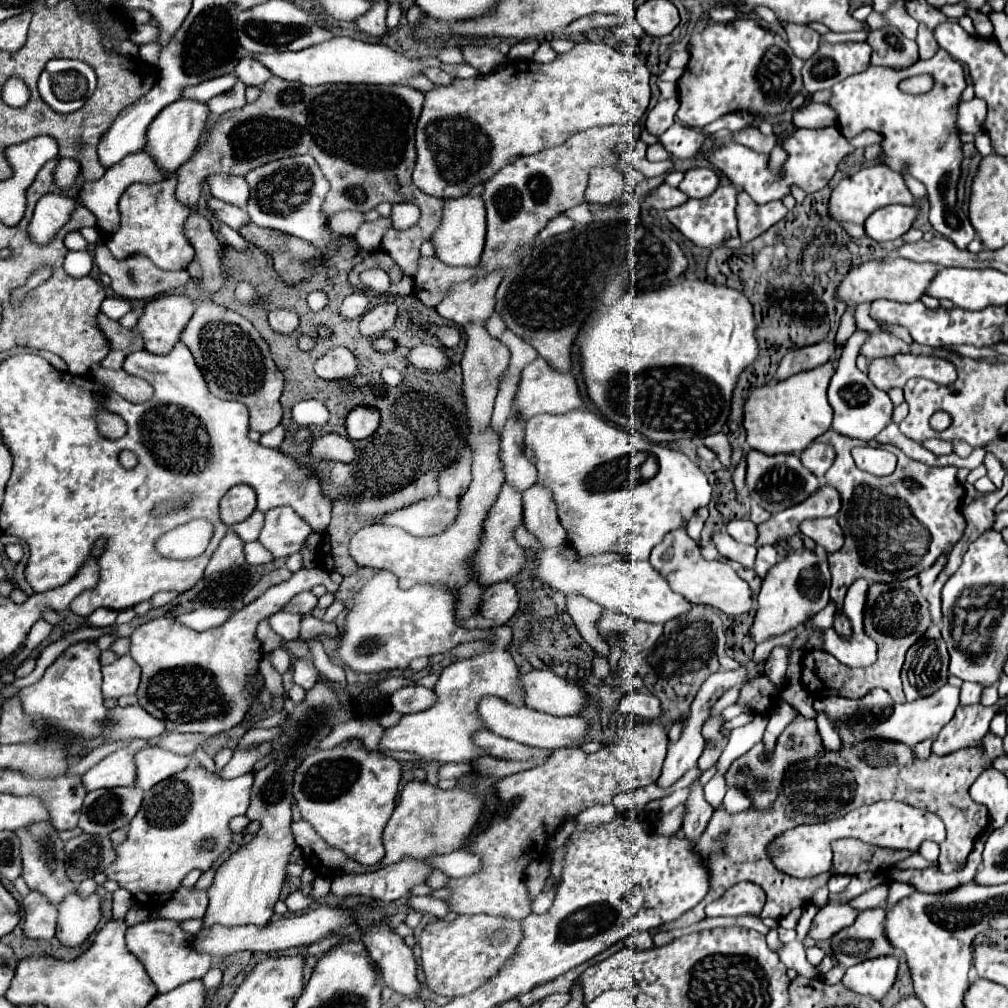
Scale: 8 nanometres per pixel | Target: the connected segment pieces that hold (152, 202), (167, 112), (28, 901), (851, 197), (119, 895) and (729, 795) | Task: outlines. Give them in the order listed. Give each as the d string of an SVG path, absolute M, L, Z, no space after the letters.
M176 176L166 178L160 184L146 186L134 184L120 198L120 228L110 238L106 246L112 254L146 254L162 270L186 270L194 260L194 250L182 234L182 224L190 210L176 202L174 198Z
M180 98L174 104L168 104L150 124L148 128L148 146L146 152L156 160L156 164L162 168L164 174L176 172L178 166L182 166L184 162L188 162L192 158L192 154L196 152L200 138L206 130L206 124L210 120L210 110L204 102L194 102L194 100L186 100Z
M30 892L24 898L24 936L32 940L52 940L58 910L40 894Z
M864 166L858 172L854 172L850 178L844 178L832 190L828 214L834 224L842 226L844 222L852 222L852 224L862 226L866 222L866 218L872 212L876 212L878 208L884 208L888 204L912 204L912 202L914 202L914 196L906 188L906 184L898 172L890 170L890 166Z
M118 888L112 894L112 916L114 916L114 920L124 920L126 912L130 910L132 904L134 904L132 894L128 890L124 890L124 888Z
M735 787L728 788L723 803L729 814L737 814L751 806L751 800L747 794L743 790Z

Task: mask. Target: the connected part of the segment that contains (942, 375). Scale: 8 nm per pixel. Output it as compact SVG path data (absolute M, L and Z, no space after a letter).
M898 354L892 358L876 358L870 362L870 370L868 370L868 378L874 382L874 386L878 386L878 390L890 392L892 388L904 388L904 384L914 378L914 376L922 376L928 380L934 380L936 384L950 385L956 380L956 366L952 362L948 362L946 358L940 356L916 356L916 354Z

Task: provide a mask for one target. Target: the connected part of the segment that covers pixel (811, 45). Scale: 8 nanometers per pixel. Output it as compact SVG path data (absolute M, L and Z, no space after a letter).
M784 22L784 30L788 34L788 44L790 44L790 48L794 50L794 54L798 58L808 60L818 50L818 38L820 38L820 34L816 34L808 26Z

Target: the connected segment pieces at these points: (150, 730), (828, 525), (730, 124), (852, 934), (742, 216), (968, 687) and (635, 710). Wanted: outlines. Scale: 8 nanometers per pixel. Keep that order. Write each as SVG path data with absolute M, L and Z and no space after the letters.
M92 640L76 642L68 646L56 662L46 670L42 680L36 684L22 688L16 694L22 702L22 708L26 716L36 718L42 716L48 720L48 724L64 724L64 734L68 740L76 740L80 736L82 740L92 740L96 736L102 736L106 744L130 740L130 738L158 738L166 732L162 722L156 718L150 718L142 706L116 706L108 710L102 702L102 672L100 672L100 648Z
M814 518L814 520L806 520L806 522L802 522L800 532L806 534L808 538L812 538L828 554L836 552L844 544L844 534L842 534L836 518Z
M726 114L726 116L722 116L720 120L716 120L716 122L712 122L710 126L706 126L704 130L706 130L708 134L714 134L714 132L718 132L718 130L722 130L722 128L728 128L728 130L736 132L736 130L748 128L750 124L752 124L752 122L750 122L750 118L746 118L746 114Z
M882 908L864 910L858 914L852 926L834 934L832 952L844 968L860 964L868 958L890 954L894 950L884 938L884 916L886 912Z
M738 192L738 230L740 230L740 240L746 244L760 234L764 234L770 226L782 220L786 216L786 208L782 202L770 202L764 206L758 206L752 202L752 198L746 192Z
M964 682L962 692L960 692L960 702L962 704L976 704L976 702L980 702L980 694L982 694L982 686L978 686L974 682Z
M630 692L620 702L620 712L636 714L636 716L642 716L642 718L658 718L662 714L662 706L660 706L658 698L654 698L652 694Z

